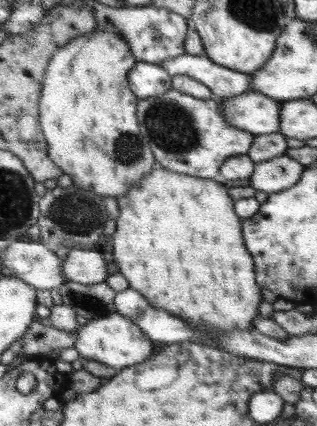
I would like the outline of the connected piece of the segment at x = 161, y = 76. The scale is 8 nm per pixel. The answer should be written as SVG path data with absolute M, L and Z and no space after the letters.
M138 62L129 73L129 82L140 101L165 94L173 88L173 77L156 63Z

